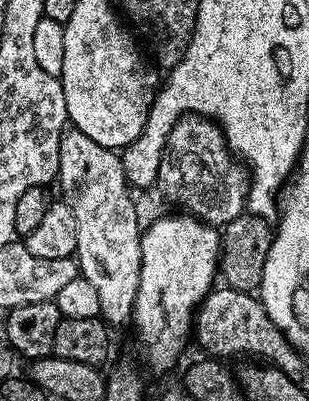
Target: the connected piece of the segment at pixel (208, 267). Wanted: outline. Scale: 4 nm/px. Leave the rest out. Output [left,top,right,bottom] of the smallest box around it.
[130,215,220,372]

